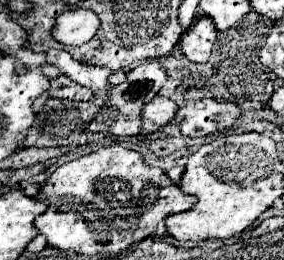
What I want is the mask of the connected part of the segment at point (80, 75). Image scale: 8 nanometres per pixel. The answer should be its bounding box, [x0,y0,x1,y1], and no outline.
[45,50,111,92]

